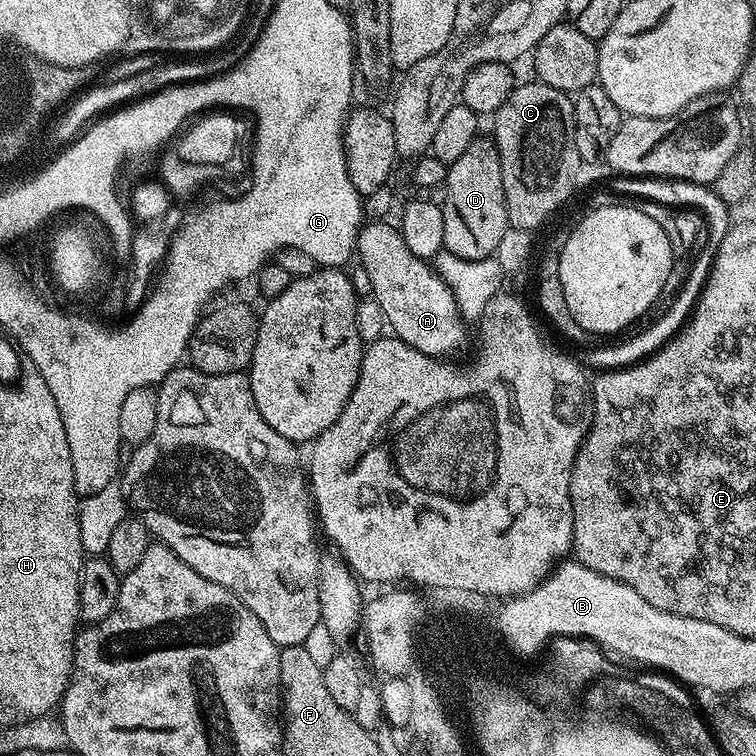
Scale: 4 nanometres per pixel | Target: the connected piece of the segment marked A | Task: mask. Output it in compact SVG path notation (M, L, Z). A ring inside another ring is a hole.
M365 223L356 239L358 264L368 278L371 299L382 310L384 323L397 340L427 356L455 357L452 355L462 351L468 340L469 328L458 310L456 296L429 261L410 254L410 246L406 246L399 227L390 225Z

